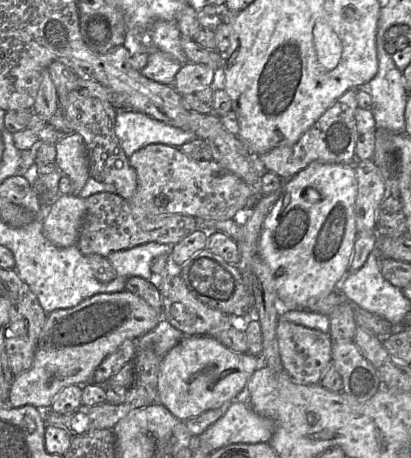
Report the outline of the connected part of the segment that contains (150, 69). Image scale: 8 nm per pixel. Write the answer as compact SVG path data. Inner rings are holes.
M146 38L138 45L142 45L148 53L147 64L140 72L153 81L172 85L182 64L172 55L152 47Z

